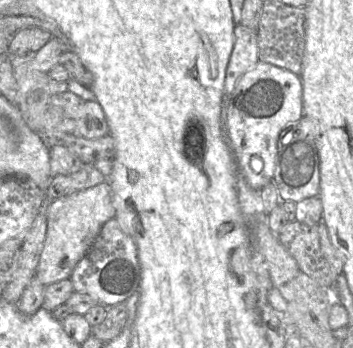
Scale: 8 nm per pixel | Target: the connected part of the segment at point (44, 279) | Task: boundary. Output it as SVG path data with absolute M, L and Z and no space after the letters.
M107 181L50 201L47 208L46 238L36 270L36 278L44 286L70 279L74 268L91 249L103 225L115 216L112 189Z

